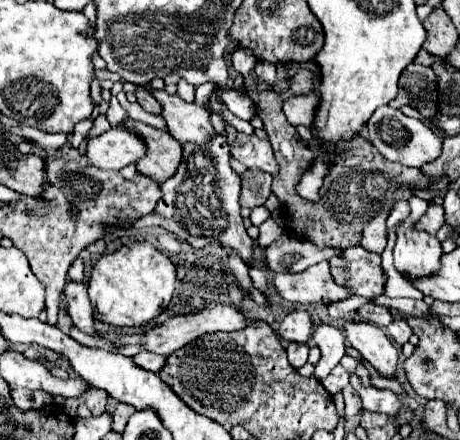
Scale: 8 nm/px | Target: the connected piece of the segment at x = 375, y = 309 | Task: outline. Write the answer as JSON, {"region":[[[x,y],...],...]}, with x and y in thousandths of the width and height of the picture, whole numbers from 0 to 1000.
{"region":[[[791,693],[787,702],[778,702],[787,725],[800,734],[813,734],[822,743],[839,743],[848,730],[857,730],[857,716],[843,698],[826,698],[826,693]]]}

